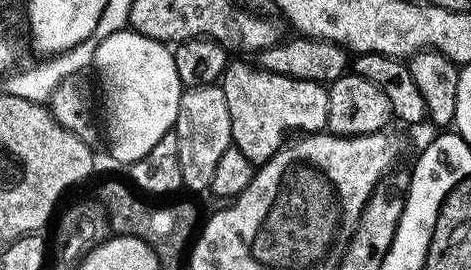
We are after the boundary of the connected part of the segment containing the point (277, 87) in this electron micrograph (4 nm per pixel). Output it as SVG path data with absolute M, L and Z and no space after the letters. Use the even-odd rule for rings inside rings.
M235 59L228 64L221 84L225 99L229 102L231 143L245 154L245 159L256 163L271 160L271 156L283 148L286 133L295 133L300 129L300 134L310 135L326 130L328 86L270 73L254 64L246 65L243 61L246 60Z

